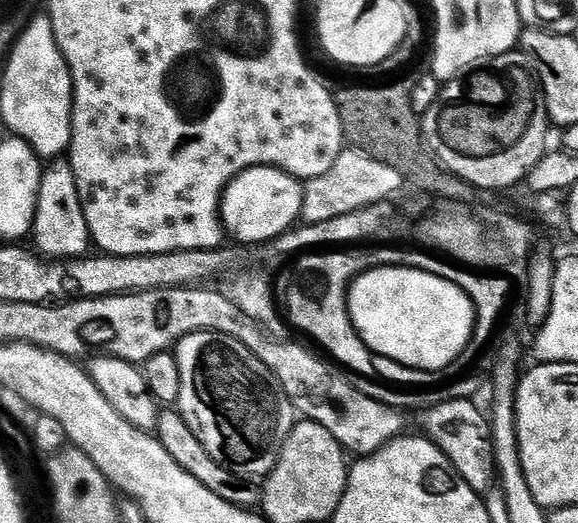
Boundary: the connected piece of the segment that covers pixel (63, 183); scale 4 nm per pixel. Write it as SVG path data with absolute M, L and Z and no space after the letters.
M56 160L43 169L32 231L33 242L35 246L33 249L50 260L75 260L89 251L86 249L91 249L92 239L88 220L84 220L84 208L80 204L78 181L69 161Z

